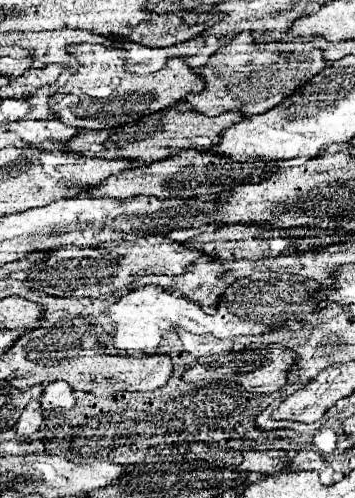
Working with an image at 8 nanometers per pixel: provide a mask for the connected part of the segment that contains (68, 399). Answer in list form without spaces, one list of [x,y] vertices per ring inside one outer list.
[[[54,381],[44,387],[44,395],[40,397],[44,409],[74,409],[74,389],[66,385],[66,381]]]

